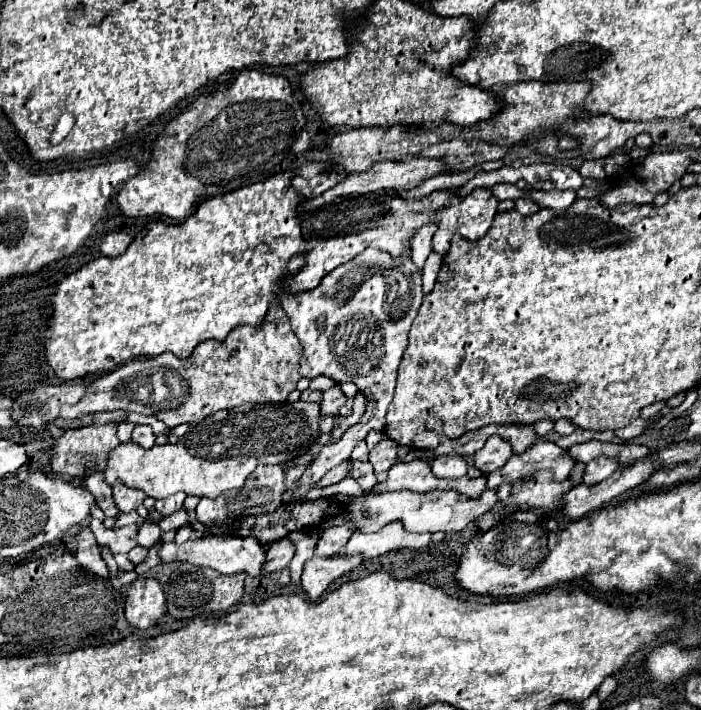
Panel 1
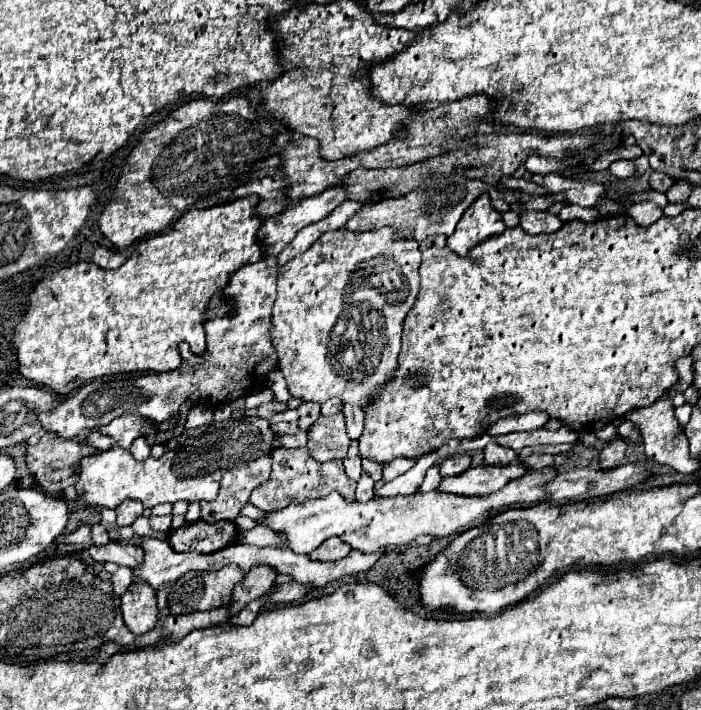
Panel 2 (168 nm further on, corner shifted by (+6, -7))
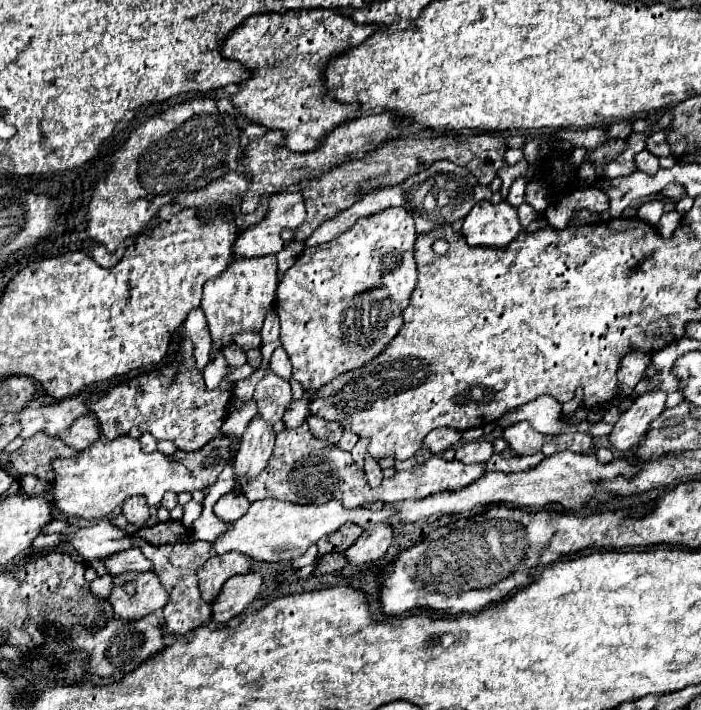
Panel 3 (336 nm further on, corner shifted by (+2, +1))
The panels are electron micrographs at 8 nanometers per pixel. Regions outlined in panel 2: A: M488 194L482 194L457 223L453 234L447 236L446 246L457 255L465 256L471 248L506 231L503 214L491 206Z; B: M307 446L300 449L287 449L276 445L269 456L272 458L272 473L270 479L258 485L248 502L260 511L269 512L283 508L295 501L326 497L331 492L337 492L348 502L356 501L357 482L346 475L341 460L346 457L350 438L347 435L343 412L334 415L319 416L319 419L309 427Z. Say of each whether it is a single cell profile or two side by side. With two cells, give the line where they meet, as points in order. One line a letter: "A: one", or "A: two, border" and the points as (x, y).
A: one
B: two, border (307, 448), (308, 454), (321, 462), (334, 459), (340, 460)

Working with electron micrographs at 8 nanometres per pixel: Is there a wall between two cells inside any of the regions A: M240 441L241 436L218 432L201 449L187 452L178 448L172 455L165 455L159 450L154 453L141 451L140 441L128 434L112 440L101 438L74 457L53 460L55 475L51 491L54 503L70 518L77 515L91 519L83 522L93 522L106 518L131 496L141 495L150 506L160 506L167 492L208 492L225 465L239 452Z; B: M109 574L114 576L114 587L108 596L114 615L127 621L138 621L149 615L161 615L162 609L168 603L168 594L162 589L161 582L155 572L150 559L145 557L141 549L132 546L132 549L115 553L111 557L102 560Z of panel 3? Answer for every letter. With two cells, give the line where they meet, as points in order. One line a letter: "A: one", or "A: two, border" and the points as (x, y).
A: one
B: two, border (151, 571), (131, 571), (114, 576)

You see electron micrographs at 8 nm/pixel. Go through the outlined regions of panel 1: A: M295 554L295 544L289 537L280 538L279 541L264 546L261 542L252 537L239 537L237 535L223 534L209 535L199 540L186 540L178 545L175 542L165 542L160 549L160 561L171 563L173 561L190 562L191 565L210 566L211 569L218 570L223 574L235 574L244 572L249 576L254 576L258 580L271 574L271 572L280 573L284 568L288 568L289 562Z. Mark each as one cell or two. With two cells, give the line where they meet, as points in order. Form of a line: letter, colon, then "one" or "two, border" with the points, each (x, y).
A: two, border (266, 546), (266, 558), (263, 561), (263, 570), (266, 573)

